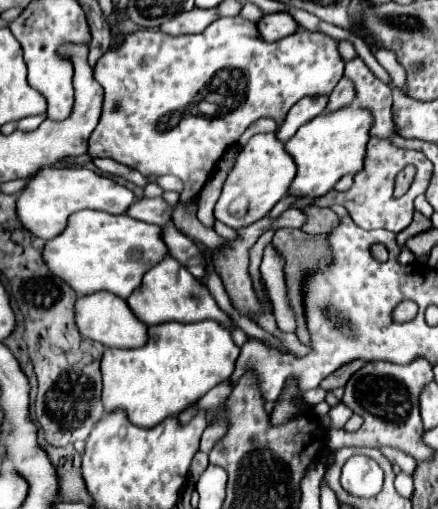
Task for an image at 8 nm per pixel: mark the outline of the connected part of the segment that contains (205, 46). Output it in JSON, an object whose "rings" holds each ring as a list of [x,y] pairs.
{"rings":[[[232,16],[232,18],[220,18],[216,22],[212,22],[204,32],[200,34],[186,34],[186,36],[166,36],[158,30],[136,30],[128,36],[124,36],[122,44],[110,48],[94,66],[94,78],[98,80],[98,84],[104,88],[104,108],[102,108],[102,118],[96,126],[96,130],[92,132],[90,140],[88,140],[88,156],[92,160],[96,158],[112,158],[132,170],[138,170],[140,174],[144,174],[146,178],[154,176],[164,176],[164,174],[172,174],[176,178],[182,180],[184,188],[180,192],[180,200],[178,204],[184,204],[184,200],[194,200],[198,198],[198,194],[202,192],[204,184],[208,182],[216,162],[222,158],[222,154],[232,148],[234,144],[238,144],[240,136],[244,134],[244,130],[258,118],[274,118],[278,124],[284,120],[286,112],[290,110],[292,104],[296,104],[300,98],[304,96],[328,96],[332,92],[332,88],[340,82],[344,74],[344,62],[336,50],[336,40],[332,40],[330,36],[322,34],[322,32],[310,32],[310,30],[298,30],[282,40],[276,42],[264,42],[258,36],[256,24],[244,20],[242,16]]]}

